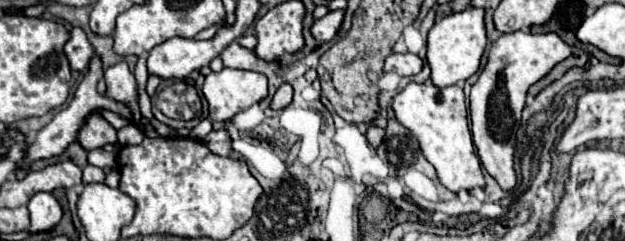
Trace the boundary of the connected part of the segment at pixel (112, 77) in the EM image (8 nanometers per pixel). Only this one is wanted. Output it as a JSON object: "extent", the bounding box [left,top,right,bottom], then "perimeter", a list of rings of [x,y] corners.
{"extent":[105,63,142,123],"perimeter":[[[115,63],[105,71],[105,83],[107,83],[107,97],[127,103],[132,111],[132,118],[140,123],[142,118],[137,102],[137,85],[135,85],[135,75],[129,71],[127,63]]]}

